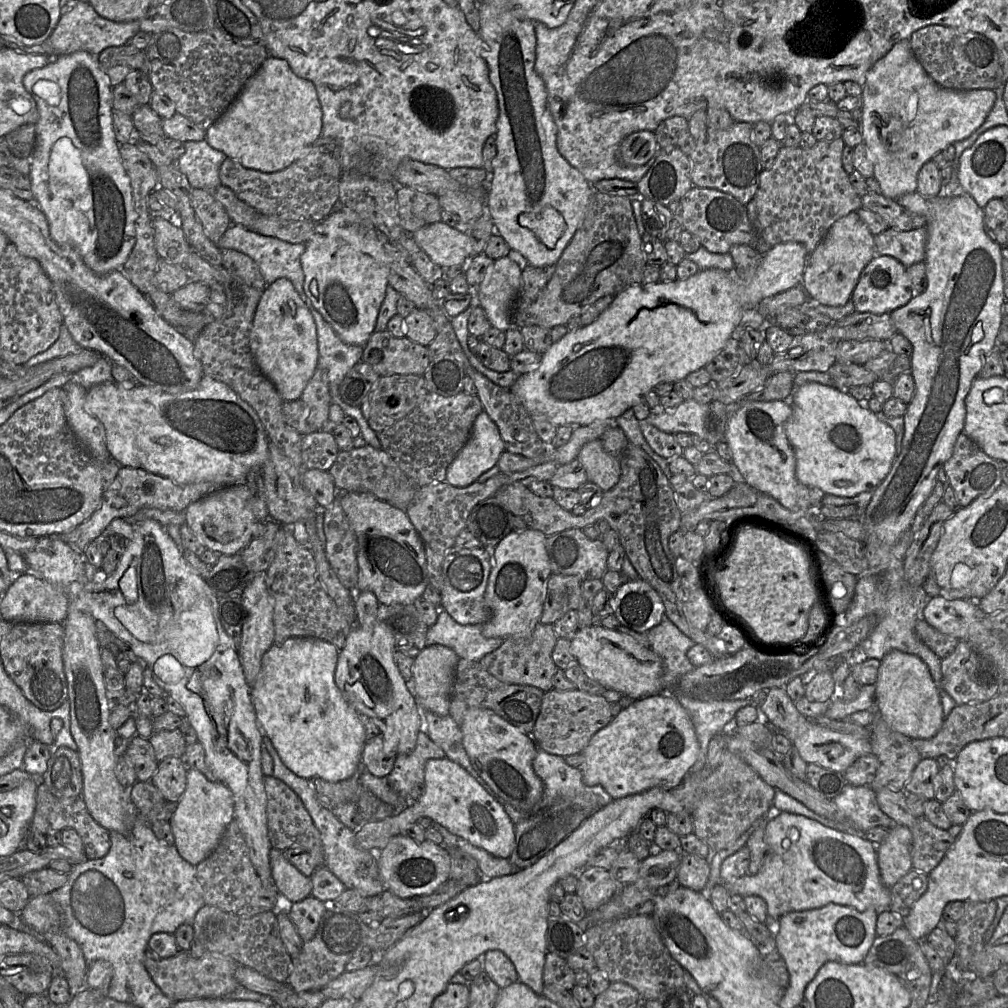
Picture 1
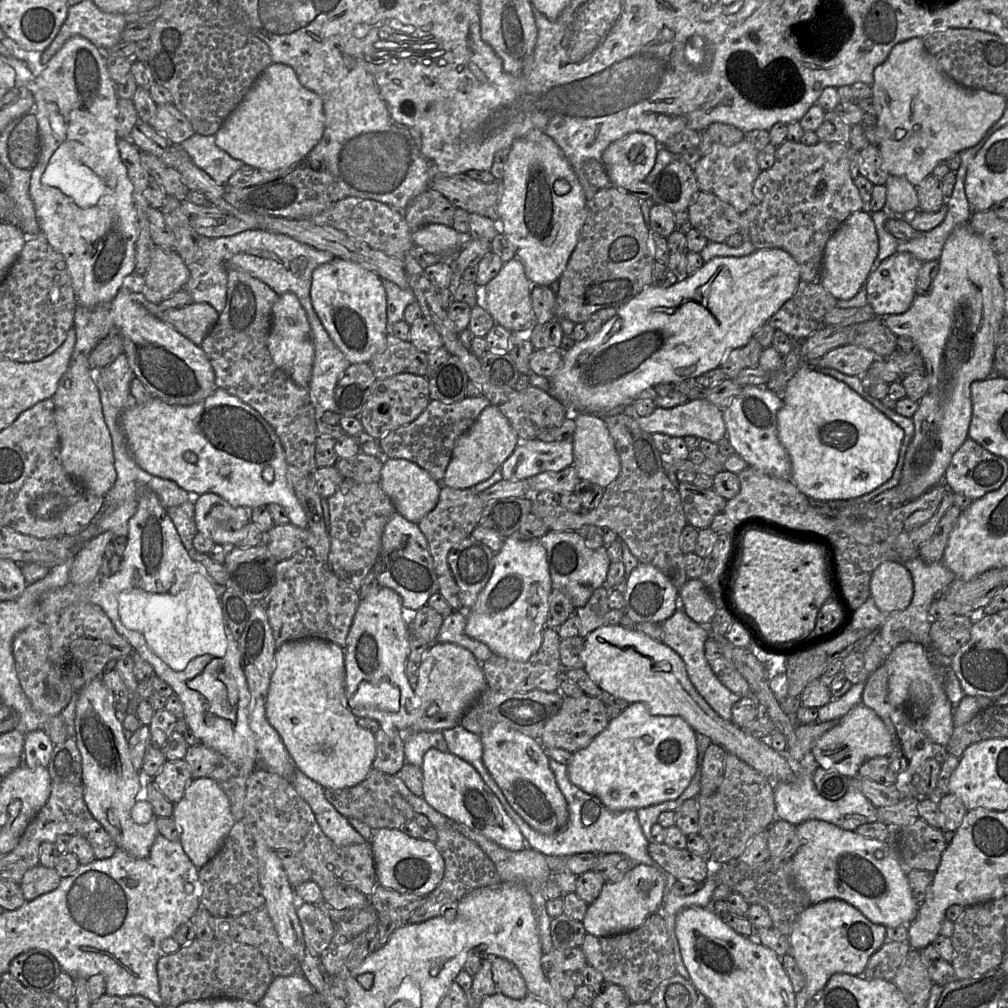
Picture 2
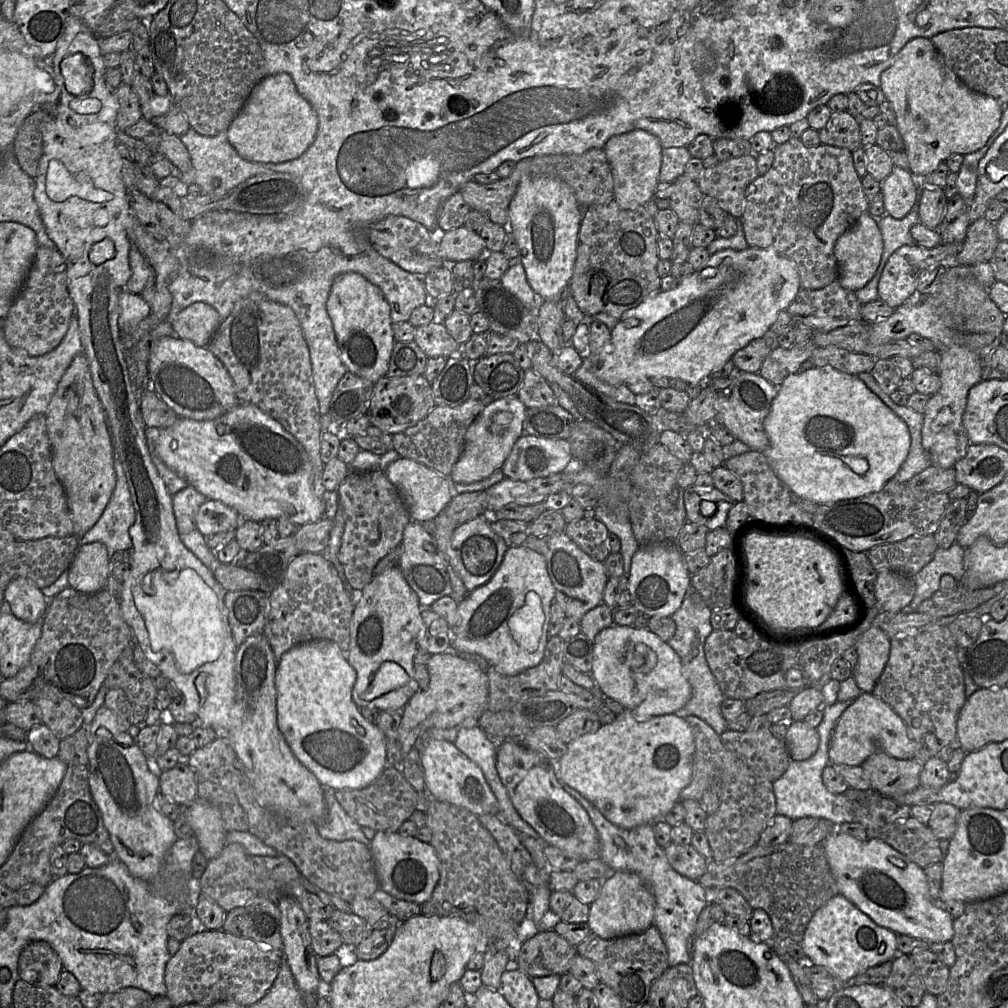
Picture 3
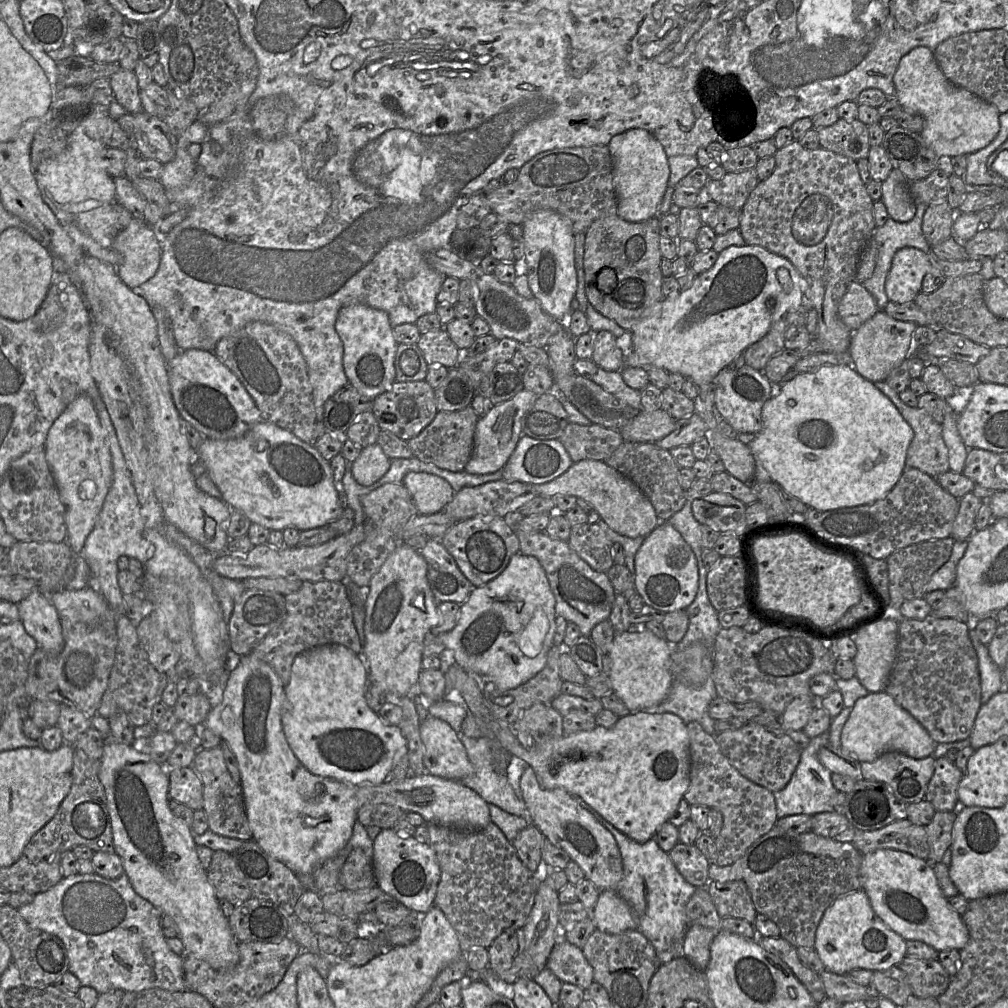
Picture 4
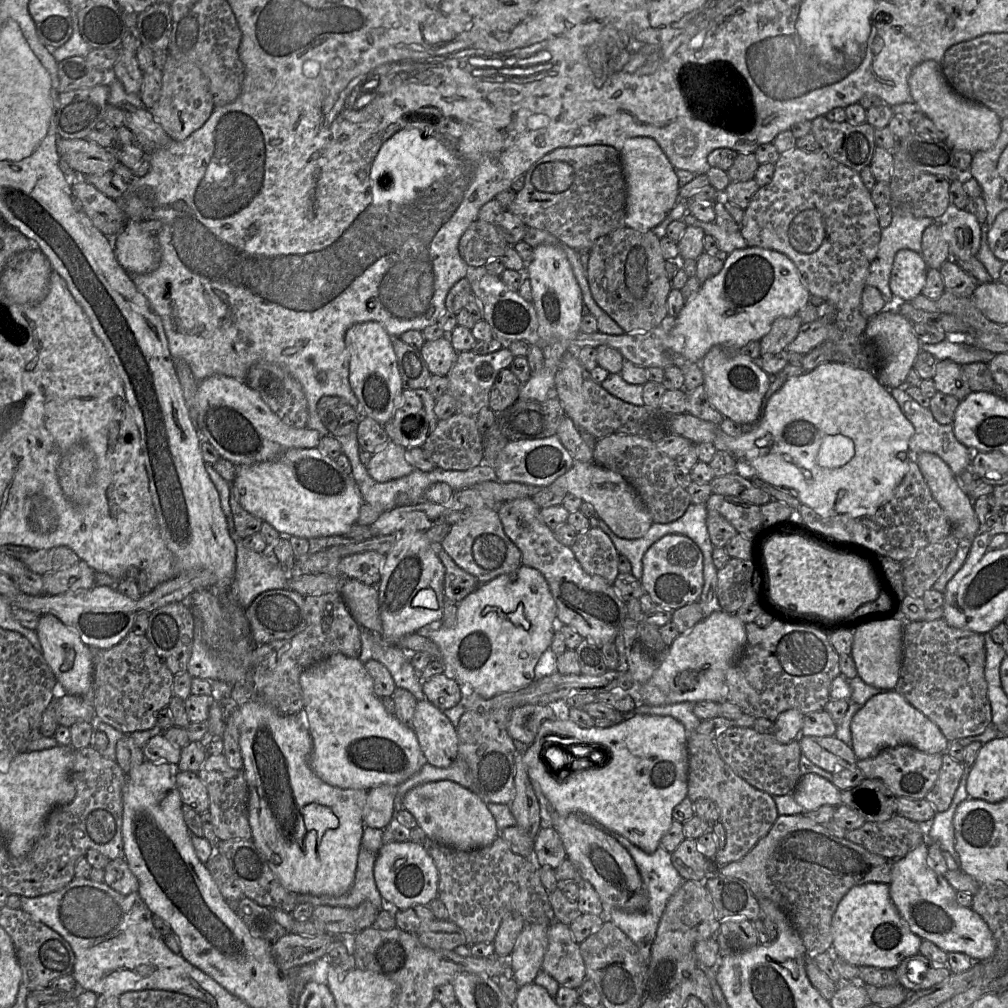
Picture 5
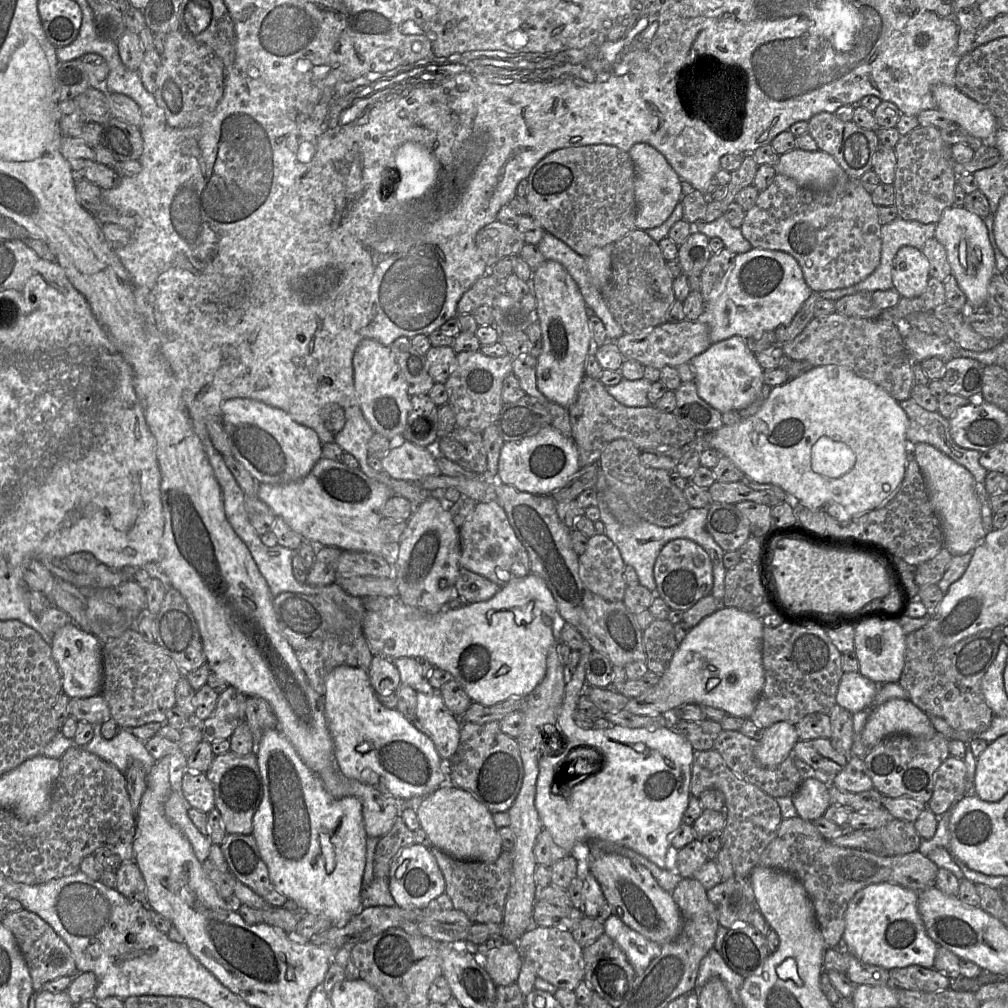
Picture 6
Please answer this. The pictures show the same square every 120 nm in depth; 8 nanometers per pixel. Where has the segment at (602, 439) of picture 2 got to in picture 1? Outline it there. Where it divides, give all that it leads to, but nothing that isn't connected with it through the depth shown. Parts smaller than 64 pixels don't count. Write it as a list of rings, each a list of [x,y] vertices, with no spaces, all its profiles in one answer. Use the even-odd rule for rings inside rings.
[[[600,438],[584,444],[577,459],[585,469],[588,481],[597,484],[603,492],[612,489],[620,479],[619,458],[604,450]]]

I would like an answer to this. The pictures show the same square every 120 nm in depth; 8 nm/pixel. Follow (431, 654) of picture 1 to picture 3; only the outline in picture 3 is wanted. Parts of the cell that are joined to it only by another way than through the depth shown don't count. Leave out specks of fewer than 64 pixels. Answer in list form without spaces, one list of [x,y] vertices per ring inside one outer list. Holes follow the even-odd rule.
[[[447,652],[431,655],[427,665],[430,681],[427,689],[419,690],[402,710],[402,721],[399,727],[399,741],[401,757],[404,759],[422,734],[431,728],[454,728],[468,718],[478,720],[487,708],[488,701],[488,677],[478,664],[467,660],[460,655]]]

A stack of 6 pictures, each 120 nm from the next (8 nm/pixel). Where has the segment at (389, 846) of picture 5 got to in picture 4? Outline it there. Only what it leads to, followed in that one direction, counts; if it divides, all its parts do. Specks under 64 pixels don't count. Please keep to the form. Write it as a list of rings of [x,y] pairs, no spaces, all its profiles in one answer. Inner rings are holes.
[[[384,829],[373,840],[373,868],[376,885],[396,901],[418,914],[425,914],[433,905],[441,878],[440,866],[428,843],[401,838],[392,829]]]

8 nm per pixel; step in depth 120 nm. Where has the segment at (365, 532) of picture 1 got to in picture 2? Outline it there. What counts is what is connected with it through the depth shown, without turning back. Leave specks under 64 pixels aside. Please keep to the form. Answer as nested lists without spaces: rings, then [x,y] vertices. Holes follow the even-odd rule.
[[[397,512],[385,525],[380,553],[373,571],[379,585],[398,593],[406,609],[419,610],[427,605],[432,594],[439,592],[437,574],[426,537],[416,523],[408,521]]]

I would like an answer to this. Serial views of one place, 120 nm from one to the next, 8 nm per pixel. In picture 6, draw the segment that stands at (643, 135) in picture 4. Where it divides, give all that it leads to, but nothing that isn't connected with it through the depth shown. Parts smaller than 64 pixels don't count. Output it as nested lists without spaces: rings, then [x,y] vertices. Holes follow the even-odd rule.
[[[645,142],[635,143],[628,151],[635,170],[635,202],[637,229],[647,230],[662,225],[672,214],[681,198],[681,179],[666,158],[652,145]]]

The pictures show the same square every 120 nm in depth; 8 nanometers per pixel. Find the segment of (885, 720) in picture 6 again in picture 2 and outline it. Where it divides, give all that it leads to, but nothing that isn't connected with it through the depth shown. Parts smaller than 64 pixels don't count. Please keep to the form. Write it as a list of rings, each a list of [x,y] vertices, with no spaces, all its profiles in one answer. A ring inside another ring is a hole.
[[[860,703],[840,718],[834,728],[820,736],[814,742],[811,752],[820,767],[853,778],[864,762],[873,757],[889,756],[893,749],[893,738],[884,722],[872,709]]]

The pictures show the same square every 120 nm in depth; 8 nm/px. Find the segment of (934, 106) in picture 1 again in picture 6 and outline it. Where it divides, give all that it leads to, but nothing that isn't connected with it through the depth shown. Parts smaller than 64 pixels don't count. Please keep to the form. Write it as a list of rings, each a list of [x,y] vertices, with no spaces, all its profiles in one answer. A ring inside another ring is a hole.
[[[937,84],[932,87],[937,109],[970,135],[986,140],[998,129],[997,117],[983,104],[969,98],[955,86]]]

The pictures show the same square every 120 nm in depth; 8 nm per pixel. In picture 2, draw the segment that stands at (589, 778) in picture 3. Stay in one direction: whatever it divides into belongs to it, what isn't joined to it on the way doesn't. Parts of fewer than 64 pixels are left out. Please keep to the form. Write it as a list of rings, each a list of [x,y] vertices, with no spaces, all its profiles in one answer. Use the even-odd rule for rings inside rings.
[[[642,702],[631,703],[621,714],[611,720],[608,726],[599,733],[587,746],[573,753],[571,762],[567,765],[570,781],[582,791],[597,797],[603,805],[611,810],[634,809],[659,804],[678,798],[690,783],[696,772],[697,763],[697,733],[679,716],[657,716],[649,713],[647,706]]]

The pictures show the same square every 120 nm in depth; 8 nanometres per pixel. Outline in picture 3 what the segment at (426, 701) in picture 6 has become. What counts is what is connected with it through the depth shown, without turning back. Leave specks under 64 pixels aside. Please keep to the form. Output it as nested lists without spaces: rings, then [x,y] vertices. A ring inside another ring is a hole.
[[[436,739],[424,741],[421,762],[424,769],[424,792],[432,799],[461,807],[476,816],[496,815],[498,803],[483,772],[454,743]]]

